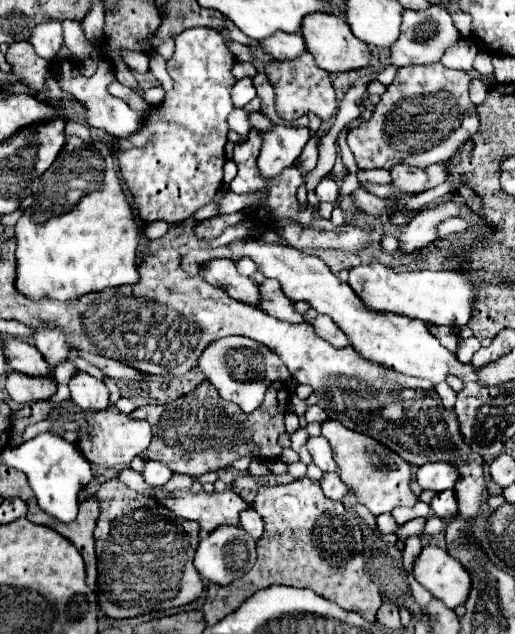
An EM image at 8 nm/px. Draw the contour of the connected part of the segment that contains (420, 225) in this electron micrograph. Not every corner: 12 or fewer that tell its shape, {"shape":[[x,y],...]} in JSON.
{"shape":[[458,202],[422,208],[404,226],[400,248],[418,252],[438,238],[438,224],[460,216]]}

